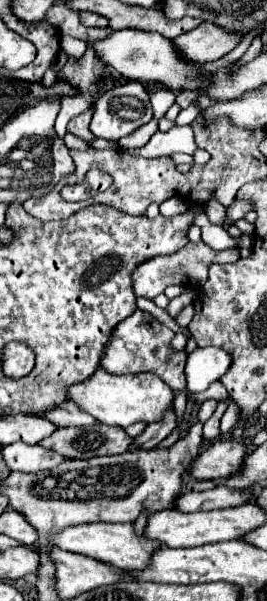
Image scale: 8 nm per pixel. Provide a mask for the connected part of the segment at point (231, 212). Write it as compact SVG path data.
M234 201L228 209L226 209L226 219L230 221L230 223L234 223L234 221L238 221L238 219L242 219L244 217L244 213L246 211L250 211L250 203L246 203L246 201Z

